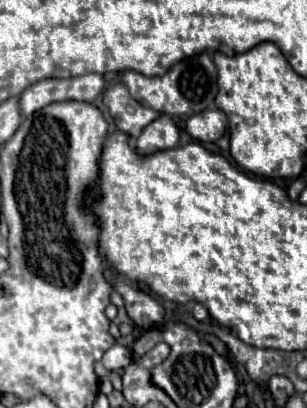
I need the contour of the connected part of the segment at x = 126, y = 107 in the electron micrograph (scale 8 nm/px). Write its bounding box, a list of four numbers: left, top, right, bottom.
[105,83,159,139]

